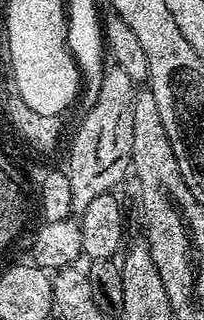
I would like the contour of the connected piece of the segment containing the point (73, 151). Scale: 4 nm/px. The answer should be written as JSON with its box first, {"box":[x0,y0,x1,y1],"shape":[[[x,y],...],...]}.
{"box":[65,66,136,213],"shape":[[[108,66],[101,81],[101,88],[89,110],[82,119],[65,161],[65,172],[70,181],[73,201],[71,208],[80,213],[98,195],[114,190],[123,176],[131,169],[130,158],[133,149],[133,107],[136,86],[123,69]]]}

